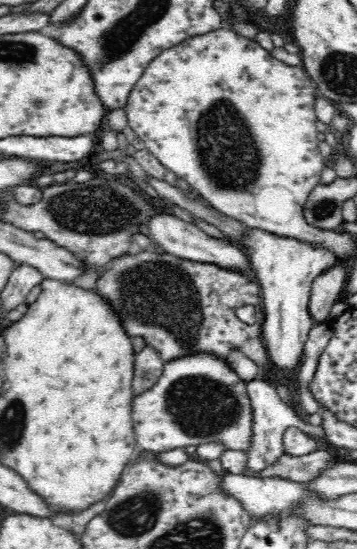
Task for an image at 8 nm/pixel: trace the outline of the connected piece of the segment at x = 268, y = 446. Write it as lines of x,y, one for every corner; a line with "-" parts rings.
254,378
246,383
246,388
253,409
254,441
249,449
246,471
242,473
244,476
255,476
259,471
270,467
285,452
284,433
290,427
296,427
307,435
326,440
324,429
321,426
310,425
299,418
293,406
288,406
278,396
272,382

